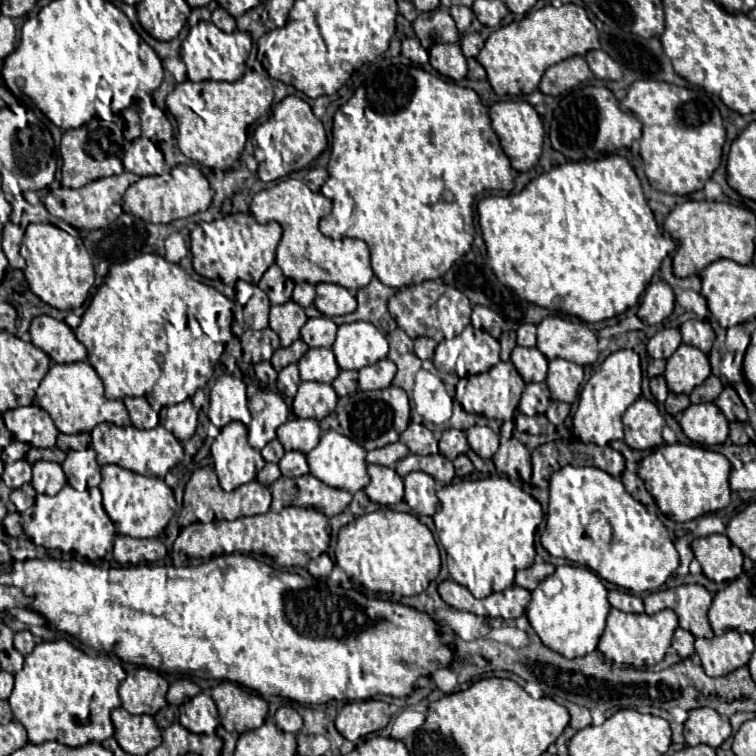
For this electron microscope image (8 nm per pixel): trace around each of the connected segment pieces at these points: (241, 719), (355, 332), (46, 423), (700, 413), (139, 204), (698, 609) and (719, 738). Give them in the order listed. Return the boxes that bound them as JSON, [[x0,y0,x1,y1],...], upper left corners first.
[[211,683,267,733],[333,321,389,369],[5,405,59,447],[679,403,729,445],[123,165,211,223],[643,585,713,637],[685,709,731,747]]

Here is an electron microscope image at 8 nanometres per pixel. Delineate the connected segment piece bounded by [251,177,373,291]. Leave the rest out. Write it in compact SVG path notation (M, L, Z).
M285 178L276 182L271 189L263 189L257 193L257 197L253 197L251 201L251 215L259 221L259 223L269 223L269 221L277 221L283 227L283 237L279 241L277 247L277 257L275 263L281 267L283 275L293 279L295 283L307 281L311 285L317 285L321 281L325 283L337 283L349 291L357 291L365 285L369 285L369 281L373 279L373 269L369 263L369 251L367 245L361 239L341 239L341 241L333 241L329 237L325 237L319 231L319 221L329 213L331 209L331 201L325 199L320 192L313 192L301 180L294 178Z

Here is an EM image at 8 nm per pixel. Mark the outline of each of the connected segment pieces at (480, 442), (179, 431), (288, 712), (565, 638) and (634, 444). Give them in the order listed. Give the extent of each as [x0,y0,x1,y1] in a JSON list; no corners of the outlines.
[[467,425,499,459],[159,399,197,441],[275,707,303,735],[527,565,611,659],[623,397,665,449]]

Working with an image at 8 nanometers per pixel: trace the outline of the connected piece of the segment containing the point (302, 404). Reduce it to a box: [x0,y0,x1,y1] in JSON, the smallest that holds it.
[293,383,337,421]

